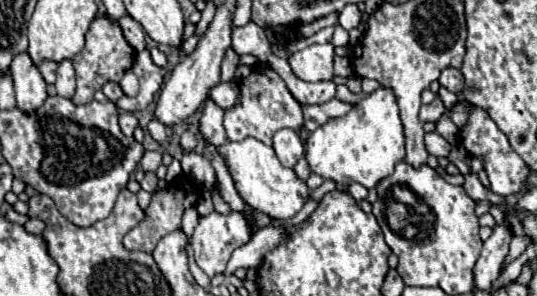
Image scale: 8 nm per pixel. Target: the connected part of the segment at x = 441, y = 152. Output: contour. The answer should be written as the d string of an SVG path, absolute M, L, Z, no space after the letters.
M429 132L429 134L425 136L425 146L427 146L427 152L429 152L431 156L437 156L437 158L447 156L449 150L451 150L451 144L449 144L443 136L439 136L437 132Z

